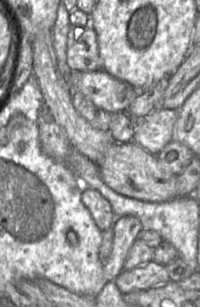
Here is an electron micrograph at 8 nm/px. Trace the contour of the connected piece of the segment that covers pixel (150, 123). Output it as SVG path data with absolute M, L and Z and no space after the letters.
M155 109L135 119L133 142L157 155L173 140L173 128L179 116L177 109Z

